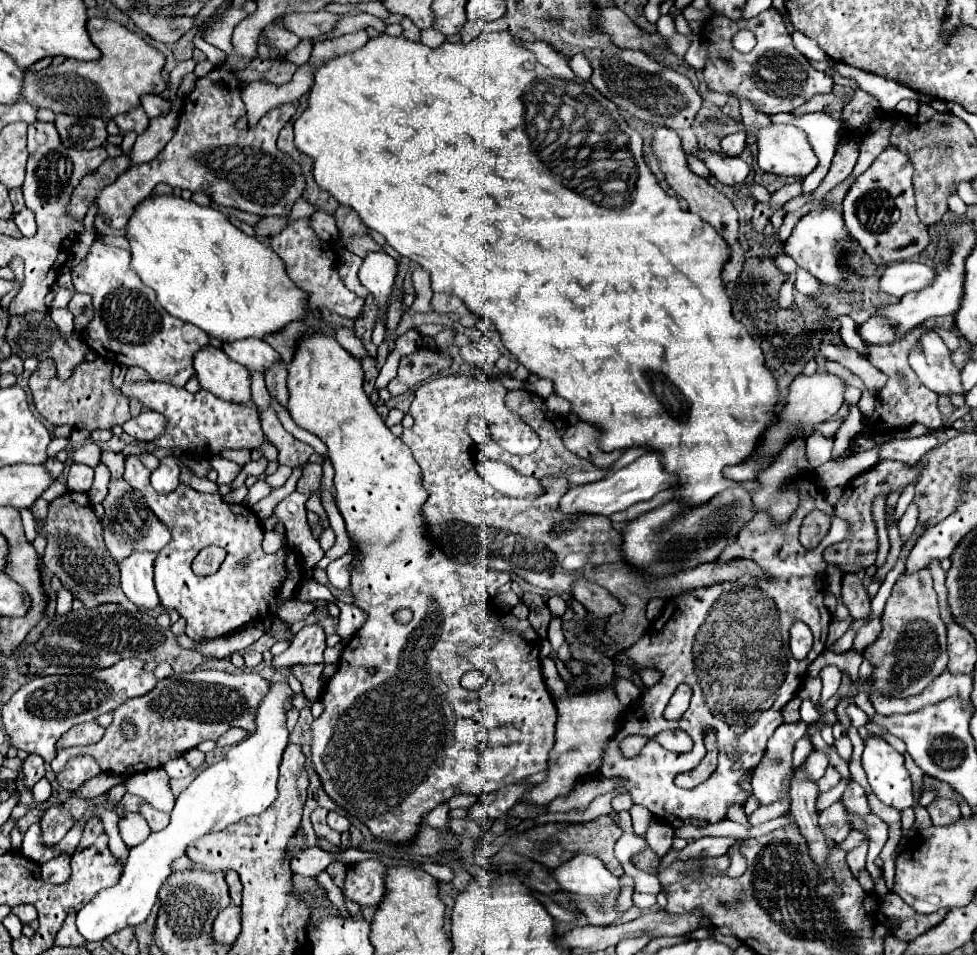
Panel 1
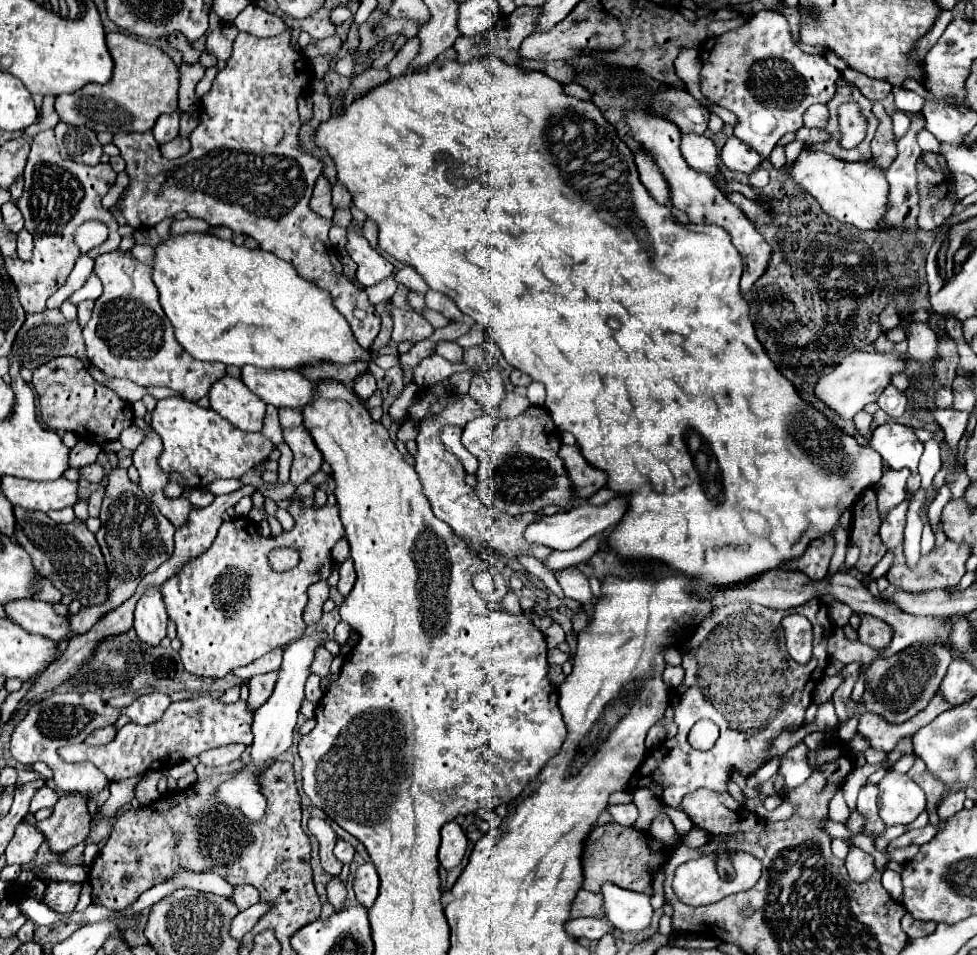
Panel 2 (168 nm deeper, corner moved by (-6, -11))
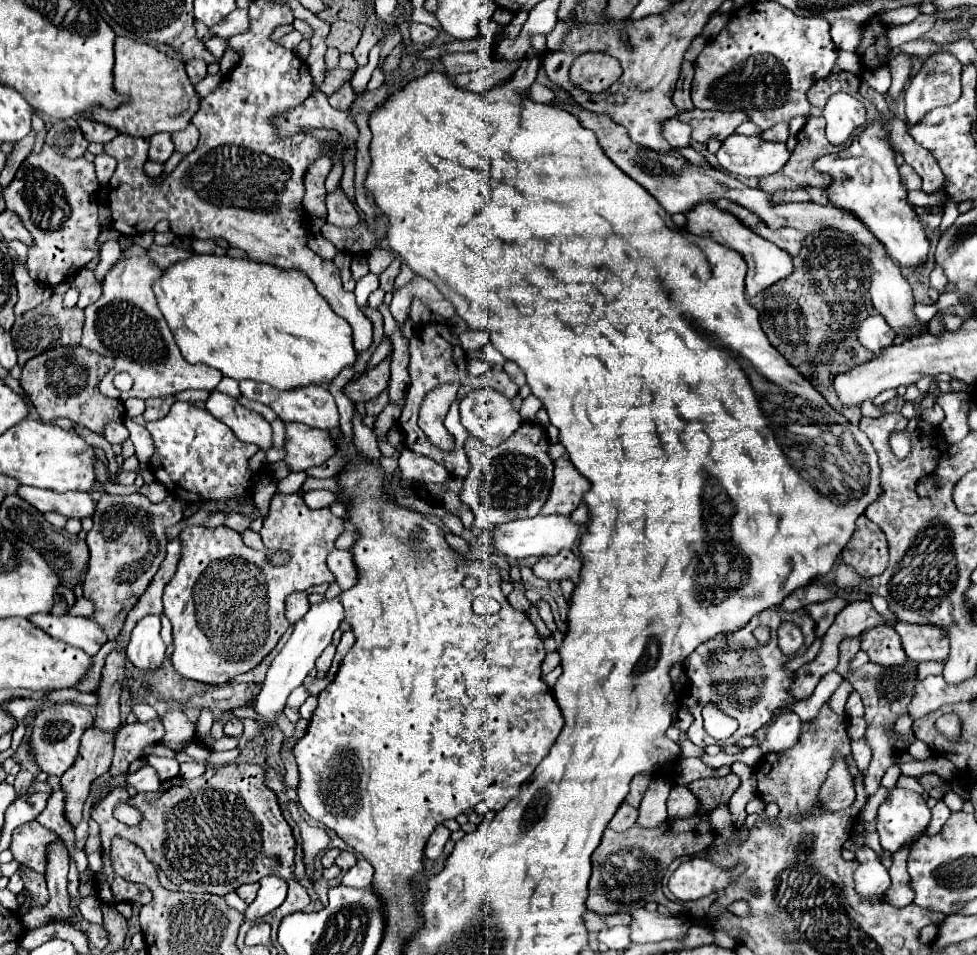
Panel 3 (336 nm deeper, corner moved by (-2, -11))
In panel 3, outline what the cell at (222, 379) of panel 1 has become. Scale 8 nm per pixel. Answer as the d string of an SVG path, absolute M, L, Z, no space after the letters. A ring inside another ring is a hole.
M213 391L211 397L207 399L207 411L213 417L221 419L235 433L239 441L259 445L261 451L271 449L271 441L273 441L271 425L259 413L239 405L237 399Z

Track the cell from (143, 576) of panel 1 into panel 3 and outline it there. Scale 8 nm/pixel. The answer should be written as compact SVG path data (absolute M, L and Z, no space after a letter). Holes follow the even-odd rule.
M145 615L133 629L127 657L141 671L157 671L165 659L165 643L161 641L159 615Z

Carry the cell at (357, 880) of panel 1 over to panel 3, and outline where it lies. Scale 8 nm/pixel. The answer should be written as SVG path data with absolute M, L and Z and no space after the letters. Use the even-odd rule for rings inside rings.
M359 859L357 865L343 875L343 885L349 887L369 887L371 881L373 881L373 867L365 859Z

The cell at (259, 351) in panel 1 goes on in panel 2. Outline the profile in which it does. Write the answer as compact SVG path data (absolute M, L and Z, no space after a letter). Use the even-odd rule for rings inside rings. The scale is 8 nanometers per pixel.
M241 367L243 383L265 403L275 407L303 409L311 401L315 383L299 371L263 371L261 367Z

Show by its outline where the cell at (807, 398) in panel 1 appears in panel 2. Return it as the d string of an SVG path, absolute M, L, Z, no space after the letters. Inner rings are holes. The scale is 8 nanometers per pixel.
M853 351L847 355L829 375L821 377L815 385L815 397L823 401L829 409L833 409L841 419L853 419L855 413L859 413L867 403L877 401L885 385L889 383L889 377L893 373L901 373L905 369L905 357L897 353L863 353Z

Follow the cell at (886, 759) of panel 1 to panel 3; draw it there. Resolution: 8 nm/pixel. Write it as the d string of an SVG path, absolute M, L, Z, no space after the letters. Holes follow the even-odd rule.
M891 789L889 799L879 807L877 829L881 847L897 853L903 845L915 843L927 833L931 811L919 793L907 789Z

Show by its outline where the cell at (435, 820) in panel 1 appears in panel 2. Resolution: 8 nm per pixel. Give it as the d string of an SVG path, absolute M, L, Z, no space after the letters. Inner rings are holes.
M455 821L445 823L441 827L441 847L439 847L439 863L443 865L443 869L451 871L453 867L457 867L465 851L467 851L467 837L463 829Z

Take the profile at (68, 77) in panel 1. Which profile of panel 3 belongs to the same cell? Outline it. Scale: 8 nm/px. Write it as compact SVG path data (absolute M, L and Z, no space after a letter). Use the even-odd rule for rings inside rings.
M117 37L113 73L115 73L115 91L129 95L131 101L113 111L95 107L93 111L87 111L79 117L107 123L119 129L119 133L125 133L131 137L147 139L161 131L167 131L167 133L183 131L199 109L199 95L195 93L195 85L189 81L185 63L173 61L153 45L139 43L129 37Z

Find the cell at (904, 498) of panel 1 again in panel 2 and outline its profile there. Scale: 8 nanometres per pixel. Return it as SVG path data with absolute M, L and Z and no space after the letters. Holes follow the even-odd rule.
M887 551L887 553L882 558L882 560L874 567L870 577L877 579L885 575L888 572L893 562L893 559L894 559L894 555L890 551Z

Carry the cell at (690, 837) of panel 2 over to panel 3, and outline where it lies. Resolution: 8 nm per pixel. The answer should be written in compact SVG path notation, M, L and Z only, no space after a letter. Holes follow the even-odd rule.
M717 807L717 809L711 811L709 821L711 821L711 827L713 827L715 831L721 831L725 825L731 823L731 811L729 811L727 807Z

